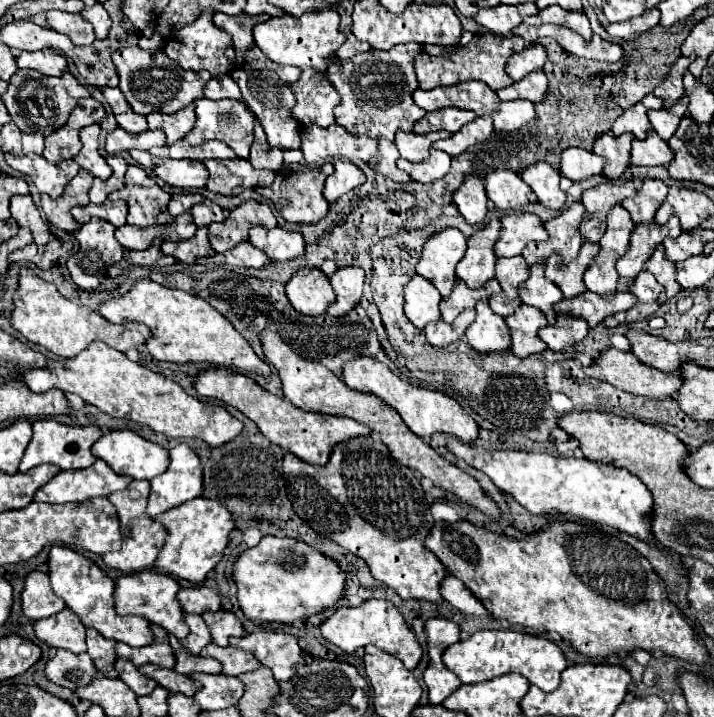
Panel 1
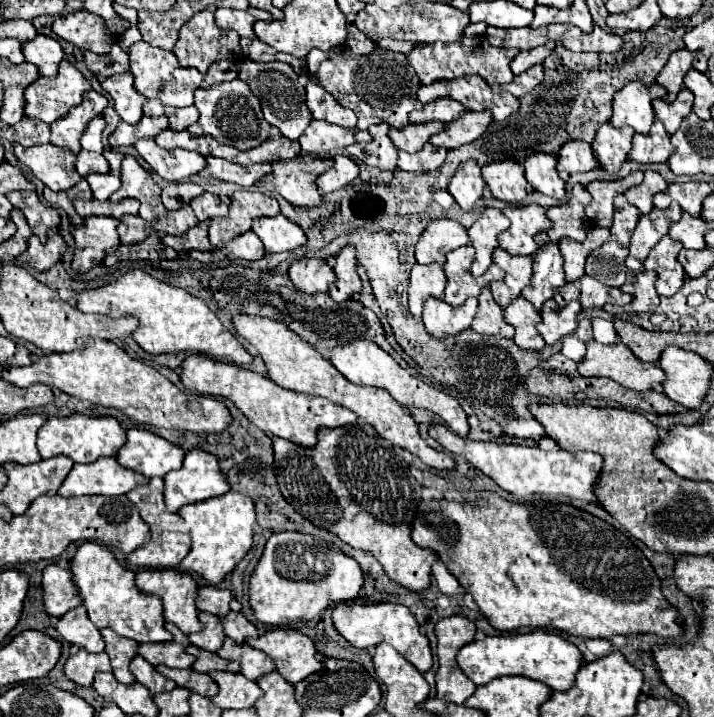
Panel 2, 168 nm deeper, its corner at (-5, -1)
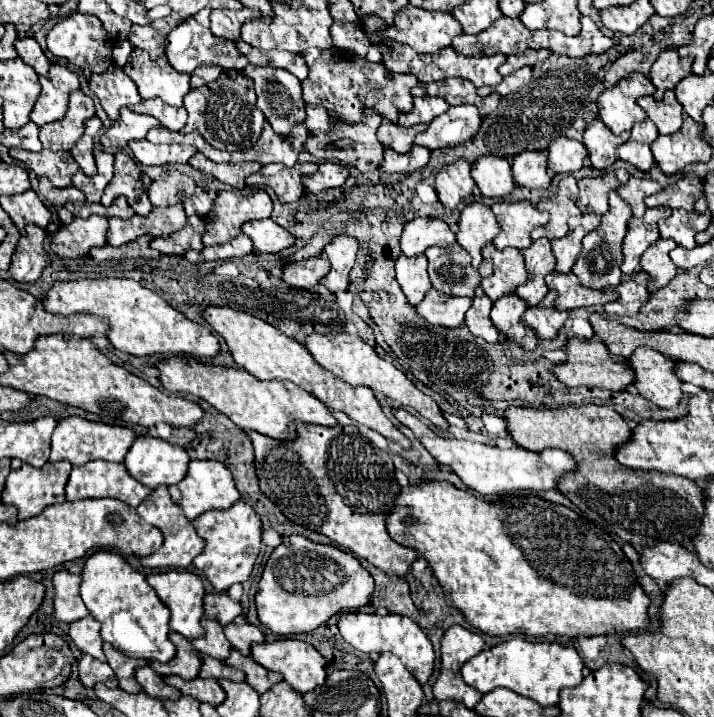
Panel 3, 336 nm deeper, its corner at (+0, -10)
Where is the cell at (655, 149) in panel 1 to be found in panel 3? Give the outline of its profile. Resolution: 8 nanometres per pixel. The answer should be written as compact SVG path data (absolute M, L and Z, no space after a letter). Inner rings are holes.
M646 119L644 123L636 123L636 127L632 127L630 131L630 139L618 147L618 157L626 163L632 163L640 171L650 171L656 165L650 151L650 143L656 141L656 137L658 129L650 119Z

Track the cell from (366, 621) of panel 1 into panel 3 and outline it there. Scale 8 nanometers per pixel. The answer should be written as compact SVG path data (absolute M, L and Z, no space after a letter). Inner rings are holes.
M350 611L350 613L342 613L340 621L338 621L338 629L340 635L346 643L350 643L354 649L362 651L362 653L394 653L404 667L424 685L428 681L428 677L432 675L434 669L434 649L430 639L422 633L422 629L410 619L410 617L402 617L402 615L368 615L368 613L360 613L360 611Z

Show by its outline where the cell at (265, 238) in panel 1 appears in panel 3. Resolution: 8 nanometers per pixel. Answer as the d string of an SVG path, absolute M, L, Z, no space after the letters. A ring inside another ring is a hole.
M272 219L248 221L244 223L242 231L252 239L256 253L280 253L294 245L294 235Z

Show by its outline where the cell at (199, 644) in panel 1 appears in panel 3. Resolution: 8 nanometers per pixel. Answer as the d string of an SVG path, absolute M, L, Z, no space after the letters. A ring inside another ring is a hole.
M202 619L202 627L206 633L202 639L192 639L190 641L192 647L202 655L210 655L214 659L226 659L230 643L222 631L222 625L214 619Z

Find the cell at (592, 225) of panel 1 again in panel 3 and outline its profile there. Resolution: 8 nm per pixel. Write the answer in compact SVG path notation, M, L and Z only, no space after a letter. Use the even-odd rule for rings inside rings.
M616 169L596 179L580 179L578 181L580 195L576 201L580 211L604 215L604 211L608 211L608 193L626 185L628 179L630 179L630 173L626 169Z

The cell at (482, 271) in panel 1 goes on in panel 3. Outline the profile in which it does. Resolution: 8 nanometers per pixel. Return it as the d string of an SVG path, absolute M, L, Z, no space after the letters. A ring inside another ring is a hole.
M472 203L462 209L456 241L470 253L472 267L480 267L482 247L492 243L492 239L498 233L500 233L500 225L496 223L496 217L490 211L490 207L482 203Z

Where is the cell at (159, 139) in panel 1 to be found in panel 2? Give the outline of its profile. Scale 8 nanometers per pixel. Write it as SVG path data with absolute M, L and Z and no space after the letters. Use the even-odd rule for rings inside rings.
M143 116L137 124L135 124L135 138L155 138L163 128L167 128L167 120L165 116L159 118L149 118Z

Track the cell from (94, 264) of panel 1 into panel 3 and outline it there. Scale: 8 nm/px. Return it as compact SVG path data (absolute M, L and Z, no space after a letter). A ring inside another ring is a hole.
M90 215L88 219L76 217L70 225L62 225L56 235L52 235L52 251L60 259L84 259L92 247L106 245L108 219L100 215Z

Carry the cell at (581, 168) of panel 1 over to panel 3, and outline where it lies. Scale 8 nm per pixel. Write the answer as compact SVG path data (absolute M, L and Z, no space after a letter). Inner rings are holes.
M558 137L548 147L548 173L554 175L570 175L582 169L588 161L588 149L574 139Z

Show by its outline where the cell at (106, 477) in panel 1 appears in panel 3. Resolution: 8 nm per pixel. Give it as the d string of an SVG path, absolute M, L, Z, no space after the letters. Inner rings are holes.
M90 461L82 467L74 467L66 485L66 499L98 499L112 497L136 507L152 489L132 479L122 463Z

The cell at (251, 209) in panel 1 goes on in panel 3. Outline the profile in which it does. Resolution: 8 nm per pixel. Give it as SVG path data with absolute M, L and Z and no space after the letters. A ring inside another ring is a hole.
M222 191L216 197L214 209L204 219L204 245L222 245L242 233L242 225L254 219L268 219L272 199L266 191Z

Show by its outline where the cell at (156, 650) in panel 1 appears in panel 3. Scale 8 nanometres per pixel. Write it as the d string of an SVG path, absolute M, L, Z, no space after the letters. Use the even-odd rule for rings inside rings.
M170 633L168 635L170 641L176 647L176 655L168 661L168 663L158 663L152 661L150 667L158 673L158 675L180 675L182 679L192 679L198 675L200 669L200 655L194 651L194 647L190 645L190 641L180 635L180 633Z

